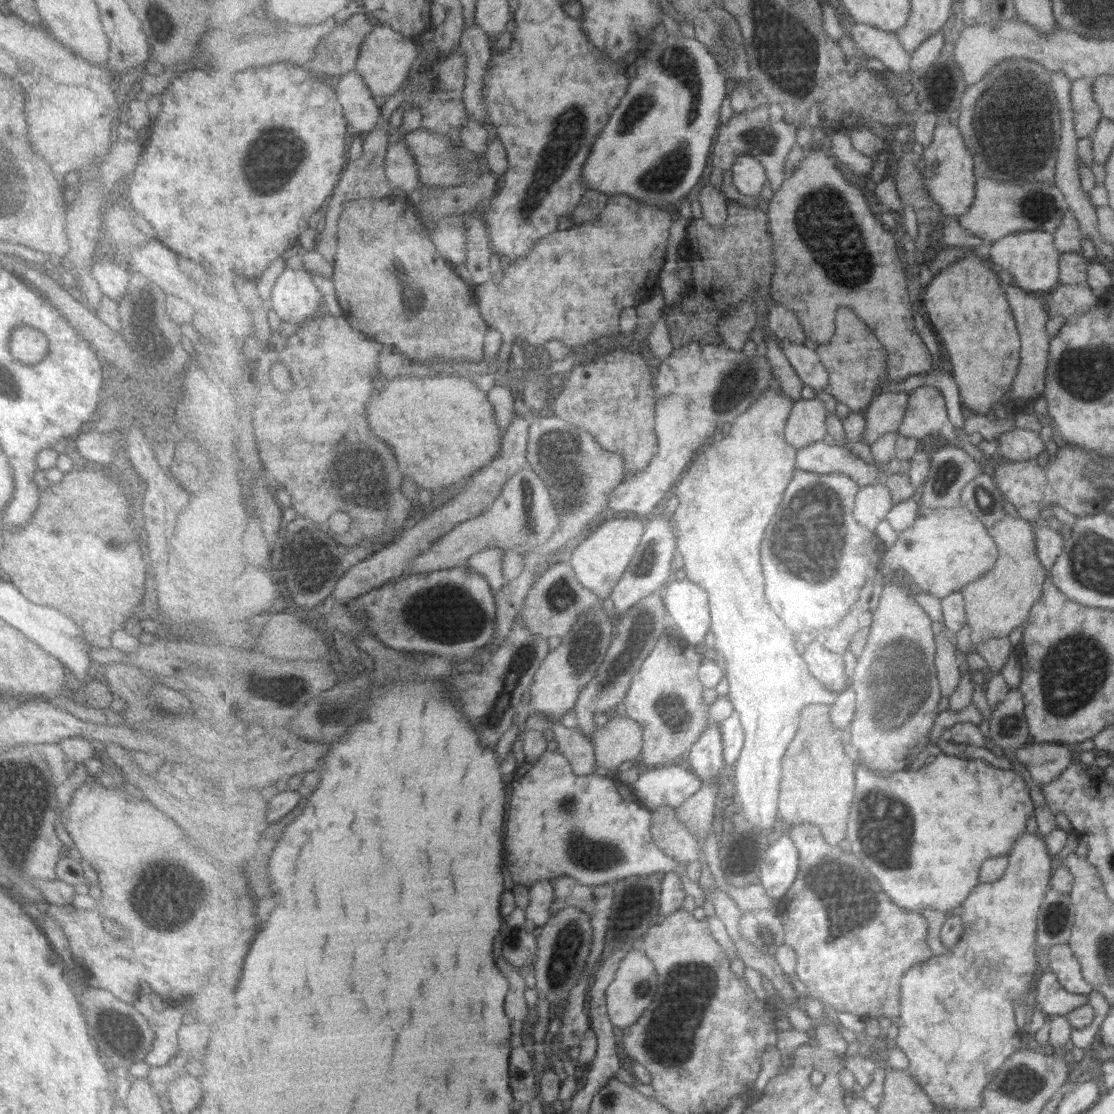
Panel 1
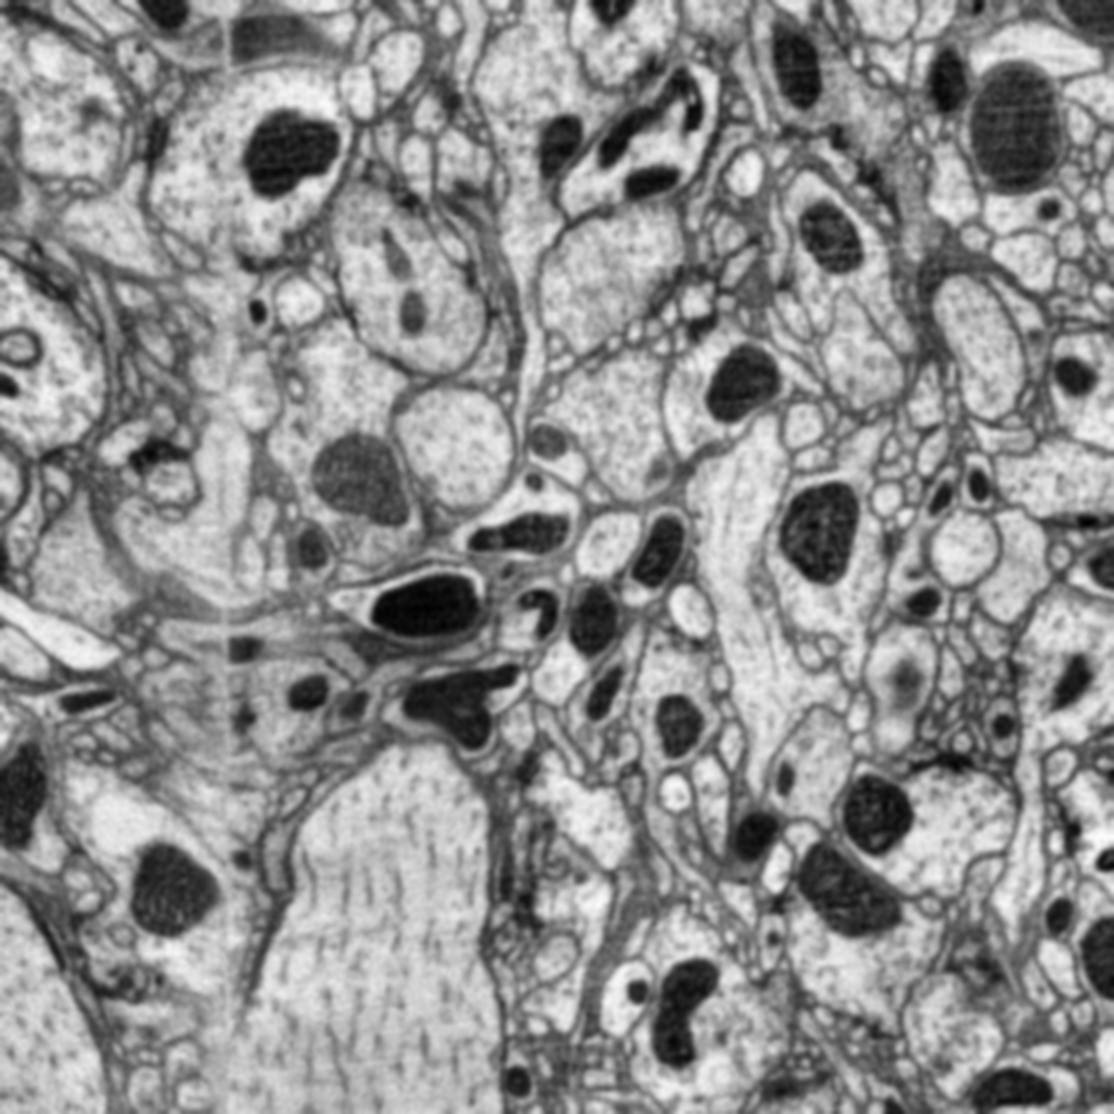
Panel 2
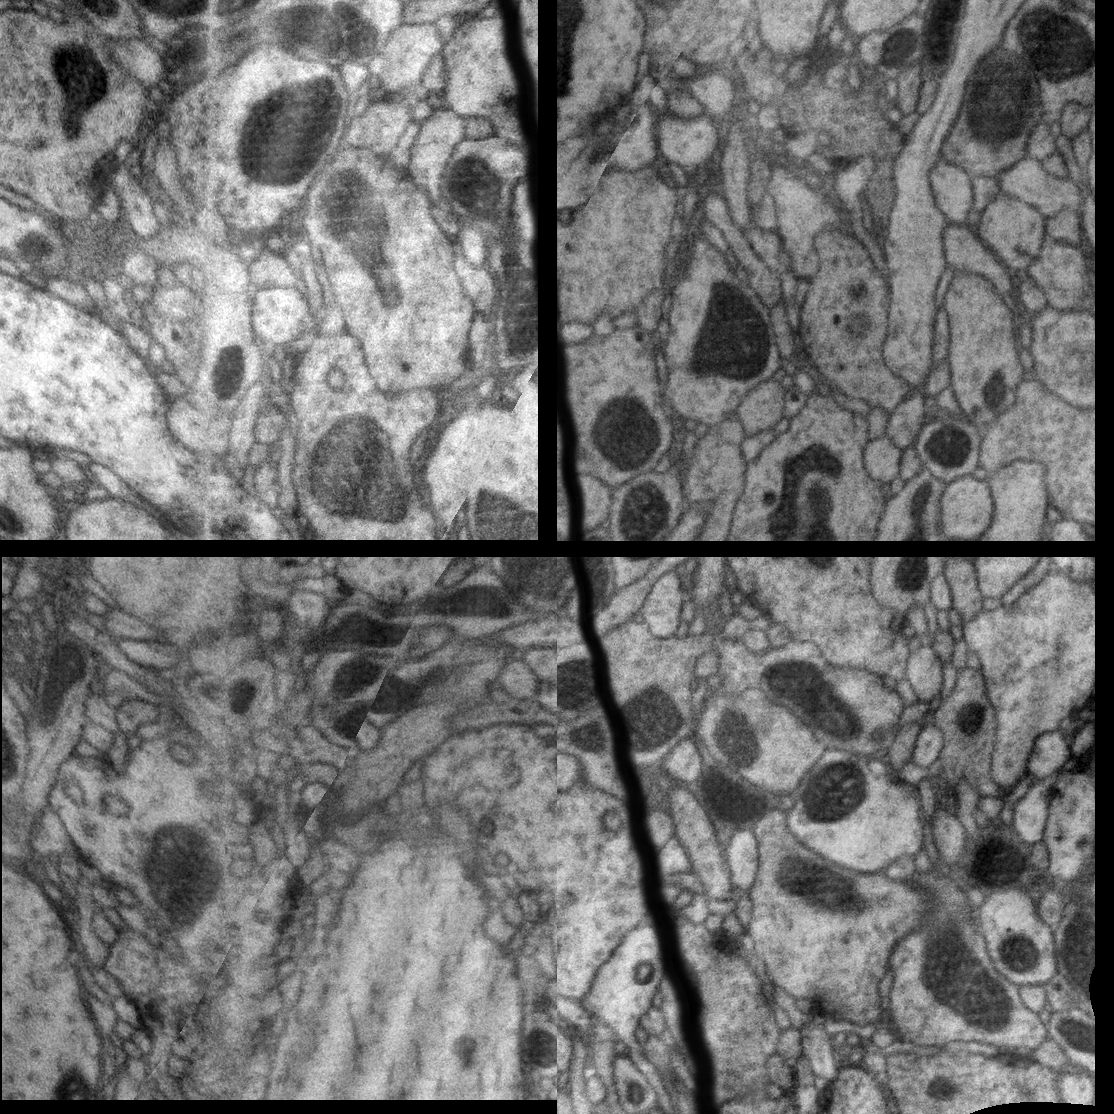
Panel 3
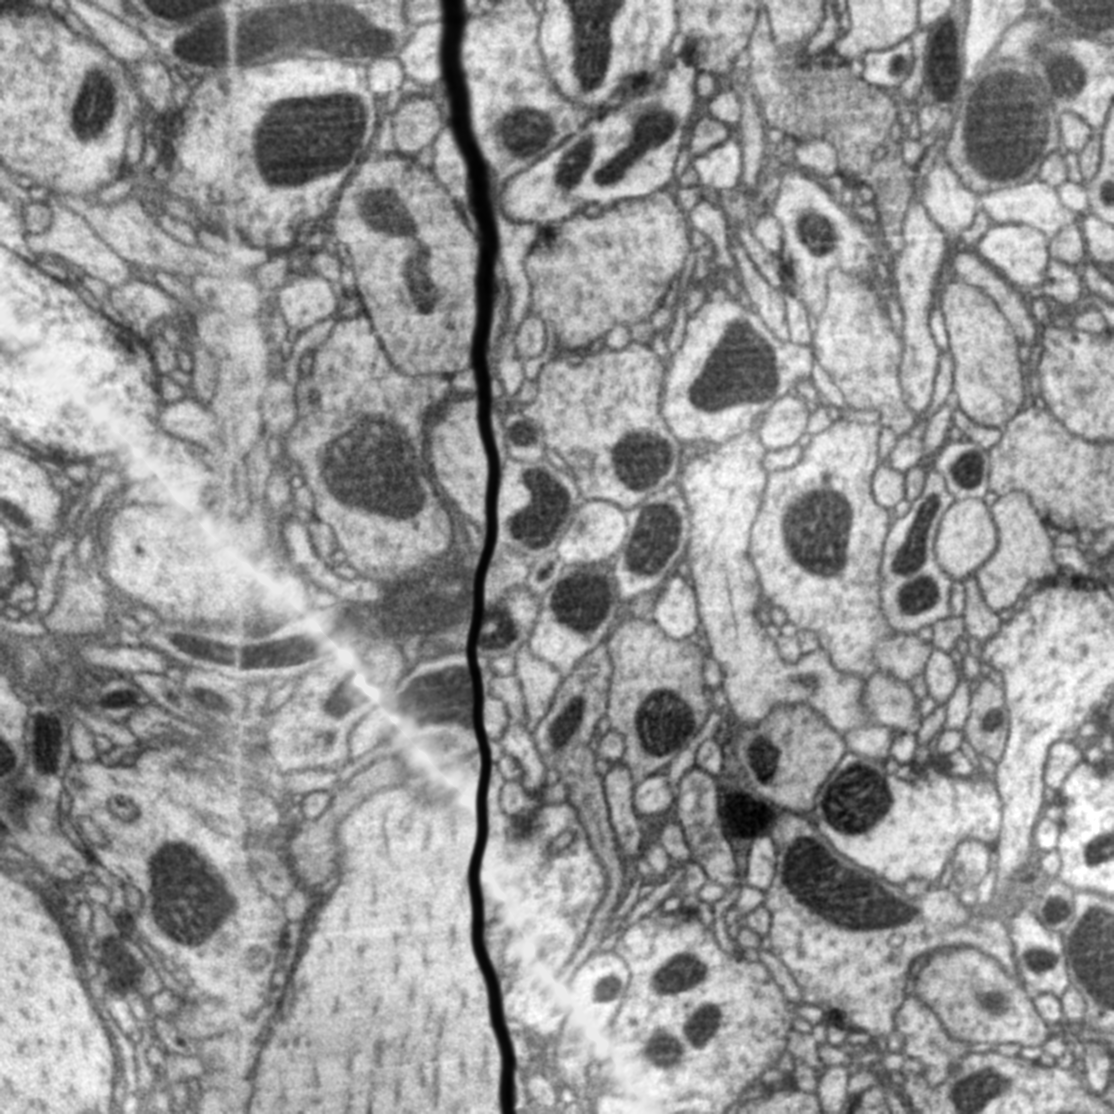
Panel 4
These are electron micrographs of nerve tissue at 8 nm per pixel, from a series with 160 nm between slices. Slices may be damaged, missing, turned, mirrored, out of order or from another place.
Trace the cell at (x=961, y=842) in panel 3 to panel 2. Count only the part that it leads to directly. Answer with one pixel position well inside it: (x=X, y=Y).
(x=982, y=877)

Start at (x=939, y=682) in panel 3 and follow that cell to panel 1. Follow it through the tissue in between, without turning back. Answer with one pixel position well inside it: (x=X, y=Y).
(x=949, y=669)

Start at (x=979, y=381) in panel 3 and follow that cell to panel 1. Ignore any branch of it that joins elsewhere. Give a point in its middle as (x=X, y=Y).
(x=973, y=315)

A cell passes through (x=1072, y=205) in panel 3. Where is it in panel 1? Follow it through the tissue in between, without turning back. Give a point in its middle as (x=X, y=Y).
(x=1000, y=210)

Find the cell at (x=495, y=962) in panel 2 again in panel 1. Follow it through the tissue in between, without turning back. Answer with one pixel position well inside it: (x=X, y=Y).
(x=517, y=1008)

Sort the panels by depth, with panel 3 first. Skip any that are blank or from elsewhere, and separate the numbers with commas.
3, 4, 2, 1

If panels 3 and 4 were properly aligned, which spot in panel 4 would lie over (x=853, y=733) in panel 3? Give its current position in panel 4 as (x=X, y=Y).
(x=870, y=739)

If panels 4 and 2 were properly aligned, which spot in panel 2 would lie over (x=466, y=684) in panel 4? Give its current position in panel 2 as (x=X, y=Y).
(x=458, y=691)

